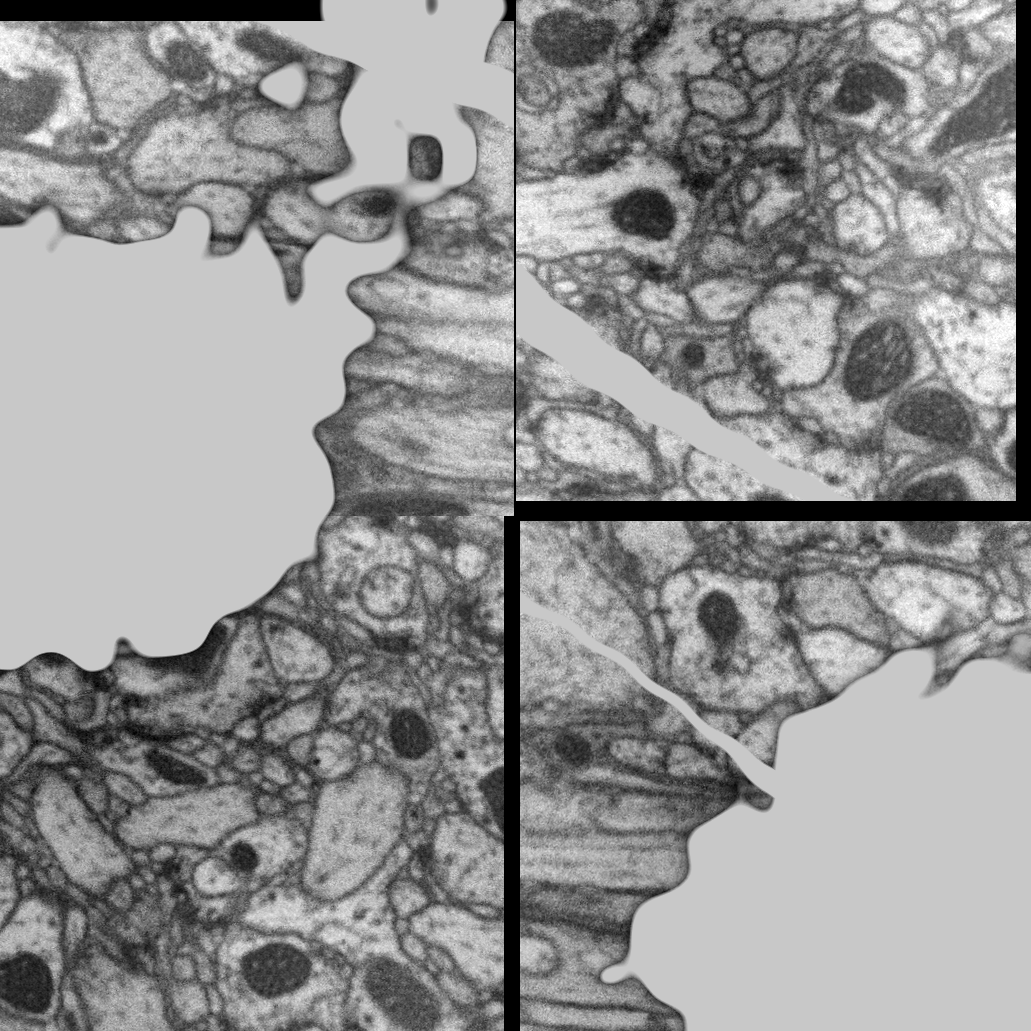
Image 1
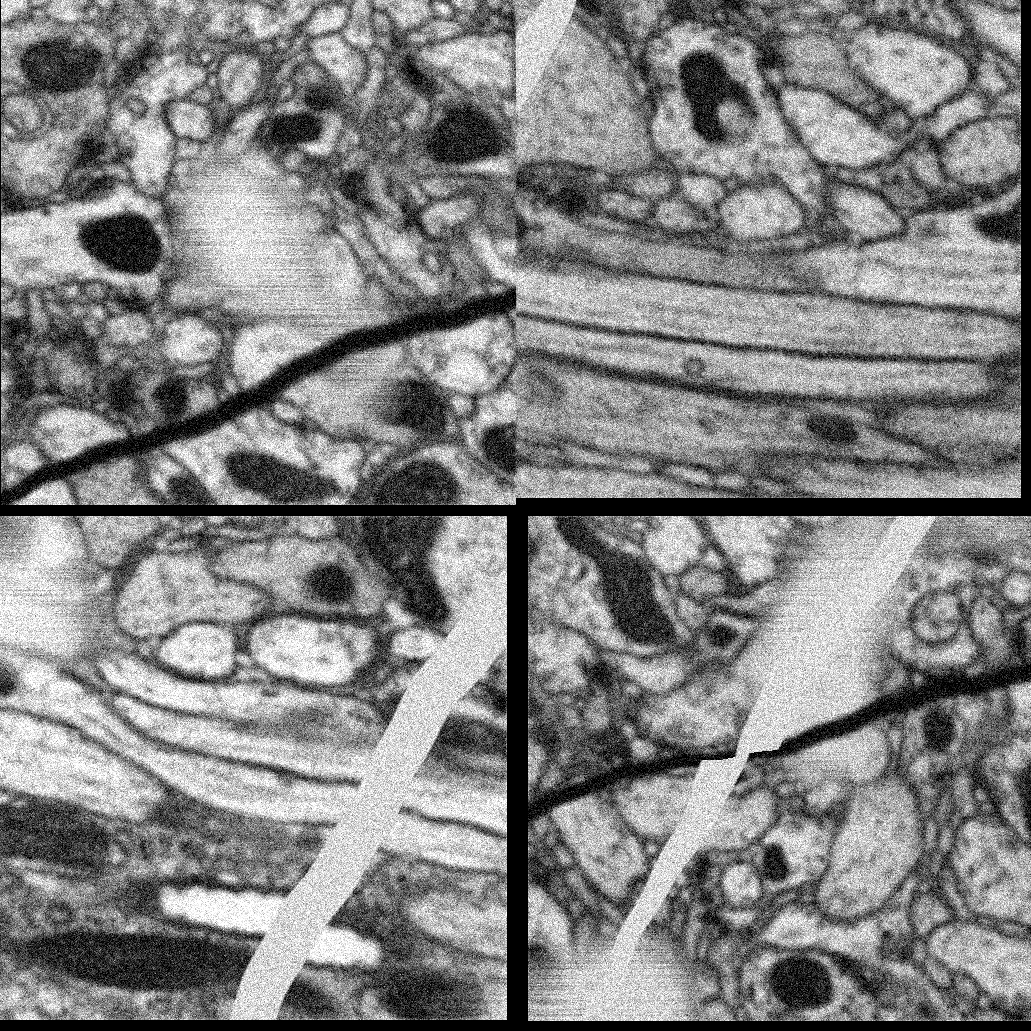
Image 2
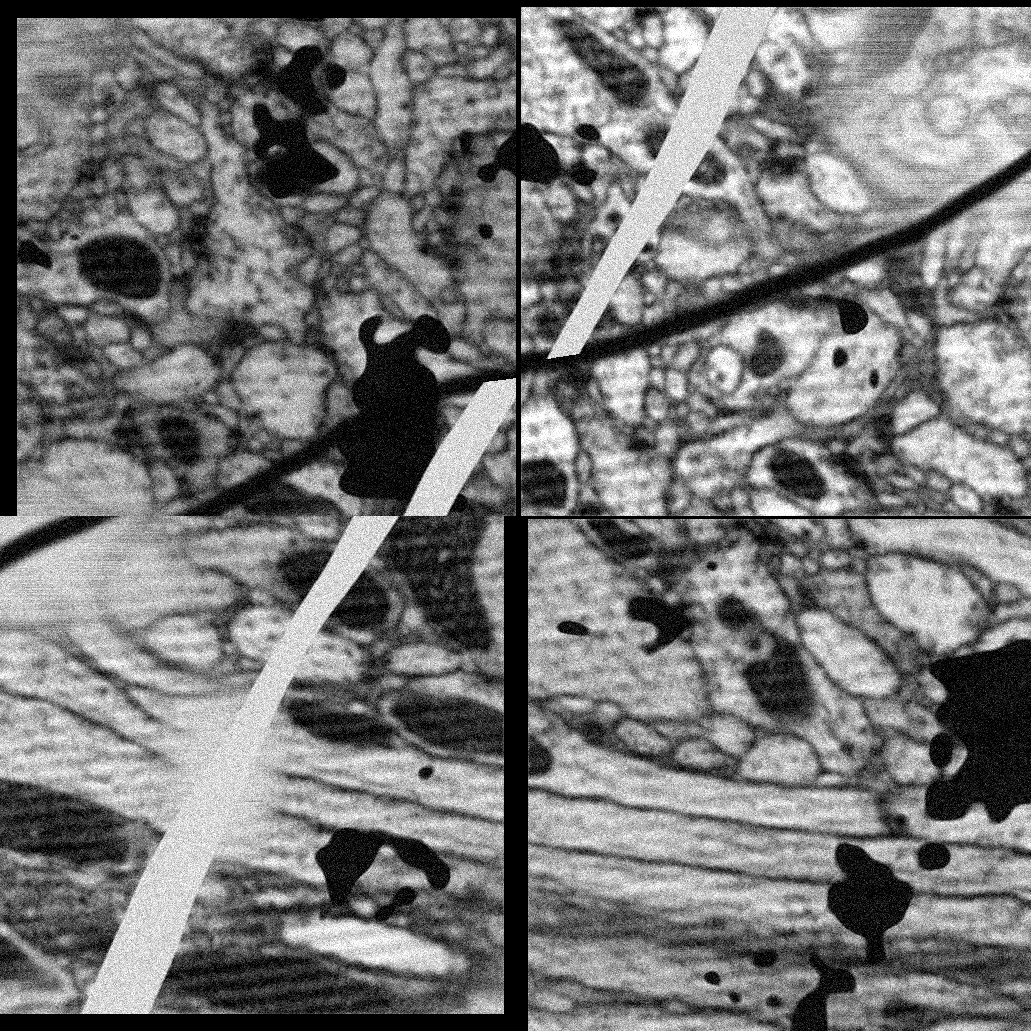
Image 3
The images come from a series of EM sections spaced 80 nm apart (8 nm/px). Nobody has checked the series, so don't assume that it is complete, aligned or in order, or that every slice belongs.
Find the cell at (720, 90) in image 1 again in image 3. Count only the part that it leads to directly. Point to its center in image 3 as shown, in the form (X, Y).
(173, 135)

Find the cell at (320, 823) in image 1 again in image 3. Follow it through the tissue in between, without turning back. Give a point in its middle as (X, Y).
(859, 356)

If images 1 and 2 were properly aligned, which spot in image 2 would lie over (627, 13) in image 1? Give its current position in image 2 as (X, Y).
(116, 37)

